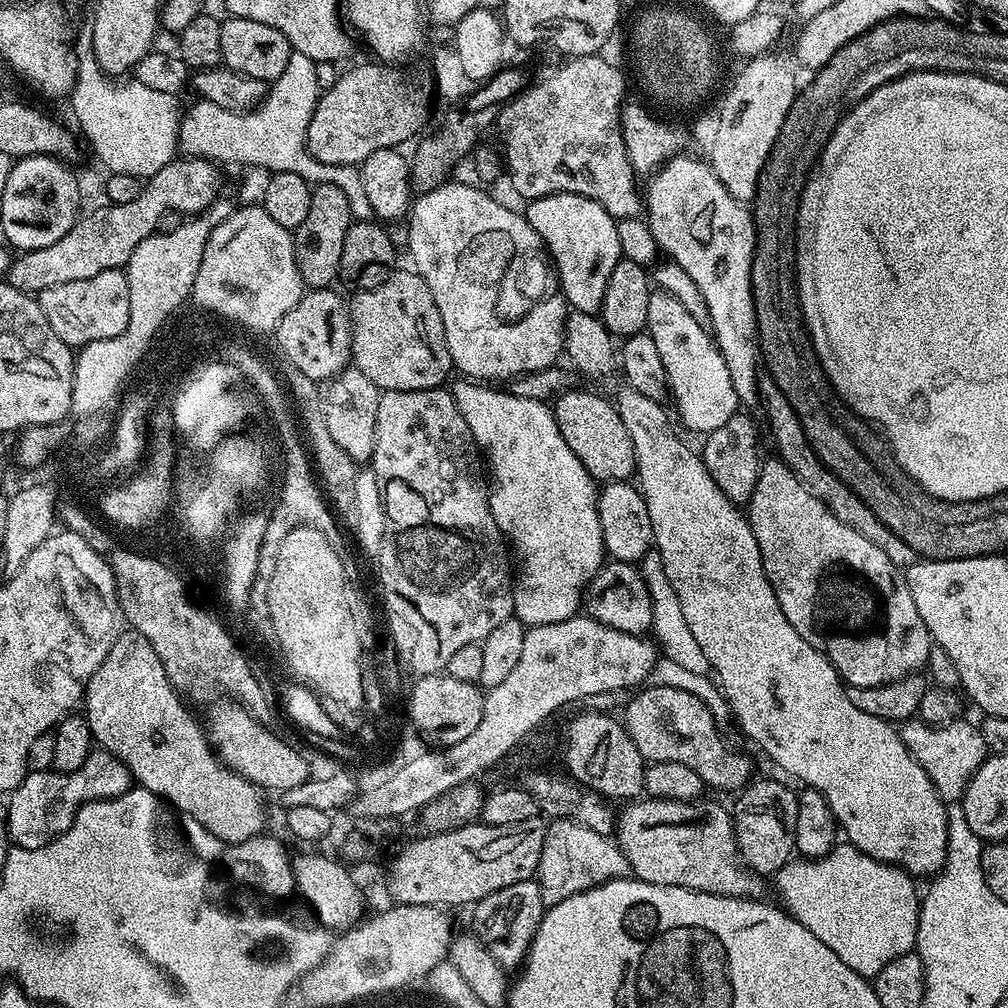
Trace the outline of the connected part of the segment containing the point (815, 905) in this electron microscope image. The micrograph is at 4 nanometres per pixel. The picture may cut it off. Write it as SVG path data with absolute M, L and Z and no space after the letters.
M840 842L824 856L793 859L781 872L775 873L775 880L784 899L783 907L795 920L802 922L814 938L826 942L826 946L846 962L851 972L875 978L886 962L894 962L894 958L915 949L921 897L918 892L916 896L917 881L899 866L884 864L870 858L853 844Z

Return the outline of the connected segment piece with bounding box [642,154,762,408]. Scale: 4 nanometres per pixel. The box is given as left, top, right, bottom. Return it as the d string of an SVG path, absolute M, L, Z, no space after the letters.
M688 155L674 156L651 173L648 192L646 188L642 196L646 223L653 232L659 251L682 266L690 278L694 278L694 286L698 286L708 307L710 335L722 354L722 362L726 362L726 370L730 370L730 382L734 382L737 401L743 407L744 404L748 408L755 404L757 407L761 403L762 357L760 339L756 336L756 311L752 297L752 251L756 248L756 227L752 225L751 211L741 201L735 200L722 182L718 182L718 174L714 174L711 163L707 159L695 160Z

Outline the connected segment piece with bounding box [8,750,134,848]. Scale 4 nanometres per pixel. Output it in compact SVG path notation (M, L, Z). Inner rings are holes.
M93 750L78 770L48 779L45 773L29 771L8 798L8 839L18 848L41 848L74 822L76 811L90 800L109 800L133 787L132 775L120 759L110 752Z

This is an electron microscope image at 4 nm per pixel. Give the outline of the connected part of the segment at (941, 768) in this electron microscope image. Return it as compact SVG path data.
M913 718L899 729L904 745L910 754L926 770L930 782L945 802L956 802L963 797L970 778L986 758L984 739L975 723L964 724L963 719L953 724L926 724L919 718Z

